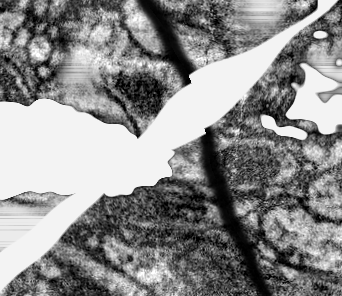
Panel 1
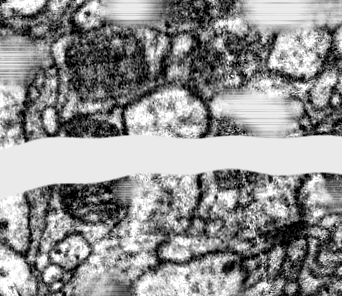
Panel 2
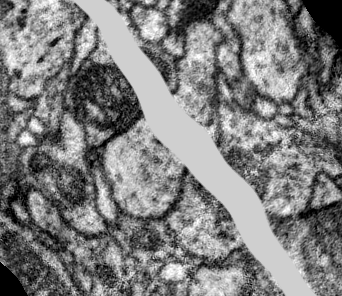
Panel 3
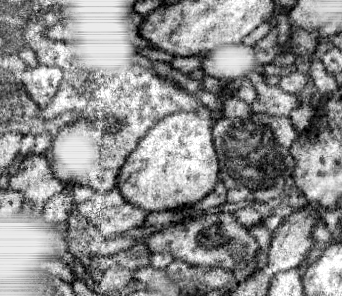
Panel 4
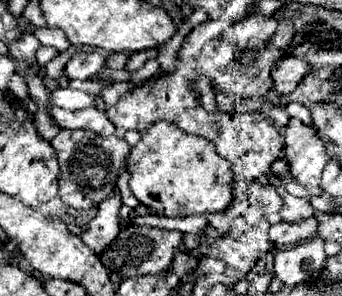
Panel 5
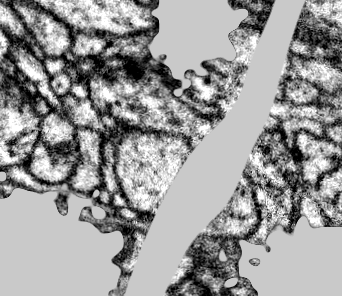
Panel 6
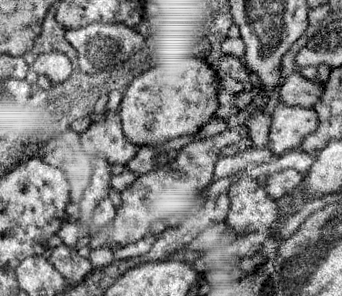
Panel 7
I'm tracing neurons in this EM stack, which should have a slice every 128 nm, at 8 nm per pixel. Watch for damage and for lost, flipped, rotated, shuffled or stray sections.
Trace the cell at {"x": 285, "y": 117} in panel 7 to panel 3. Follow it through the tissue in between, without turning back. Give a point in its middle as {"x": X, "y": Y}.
{"x": 218, "y": 295}

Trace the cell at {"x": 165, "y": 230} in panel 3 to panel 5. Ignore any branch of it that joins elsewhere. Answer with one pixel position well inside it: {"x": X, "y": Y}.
{"x": 253, "y": 202}

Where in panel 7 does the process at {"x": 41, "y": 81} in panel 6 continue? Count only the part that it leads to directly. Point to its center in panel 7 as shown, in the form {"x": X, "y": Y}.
{"x": 101, "y": 176}

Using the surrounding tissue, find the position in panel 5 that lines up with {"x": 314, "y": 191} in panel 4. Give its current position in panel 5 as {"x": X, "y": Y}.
{"x": 32, "y": 205}

